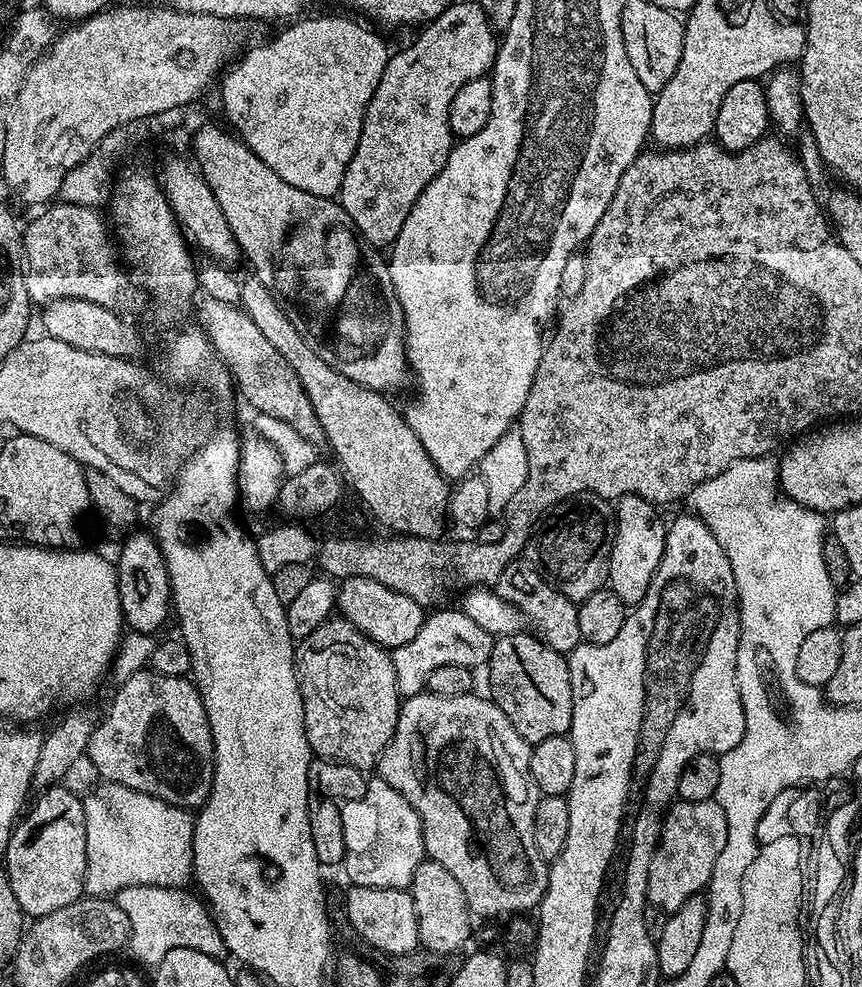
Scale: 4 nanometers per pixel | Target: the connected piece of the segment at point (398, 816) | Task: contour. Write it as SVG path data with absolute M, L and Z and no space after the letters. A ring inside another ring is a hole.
M379 776L371 777L362 798L345 804L342 810L342 826L346 838L342 871L348 875L349 885L402 889L407 889L411 885L414 870L426 856L423 824L413 807L384 779Z

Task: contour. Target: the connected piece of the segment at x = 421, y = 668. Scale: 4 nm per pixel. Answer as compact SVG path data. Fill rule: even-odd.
M444 608L425 619L422 630L406 642L406 646L391 649L392 665L396 675L396 689L401 697L419 696L428 686L430 674L438 670L438 666L466 666L476 670L478 666L487 665L494 638L474 618L470 618L462 610L456 612L452 608Z

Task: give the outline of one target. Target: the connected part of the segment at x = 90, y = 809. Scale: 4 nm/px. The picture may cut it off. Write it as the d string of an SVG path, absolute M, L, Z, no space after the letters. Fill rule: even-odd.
M111 782L101 783L101 788L84 800L84 825L86 826L86 858L88 859L88 869L84 875L84 891L89 897L108 898L113 894L122 891L130 886L146 886L153 884L159 888L184 888L193 879L192 870L192 843L194 842L194 826L196 825L193 813L187 808L179 808L173 804L167 804L165 800L159 800L138 790L130 790L121 784Z

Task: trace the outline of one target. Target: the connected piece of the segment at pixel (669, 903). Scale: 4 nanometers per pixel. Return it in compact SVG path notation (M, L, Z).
M715 798L702 802L677 799L664 813L660 840L648 871L648 904L670 914L687 896L707 889L718 854L726 846L726 814Z

